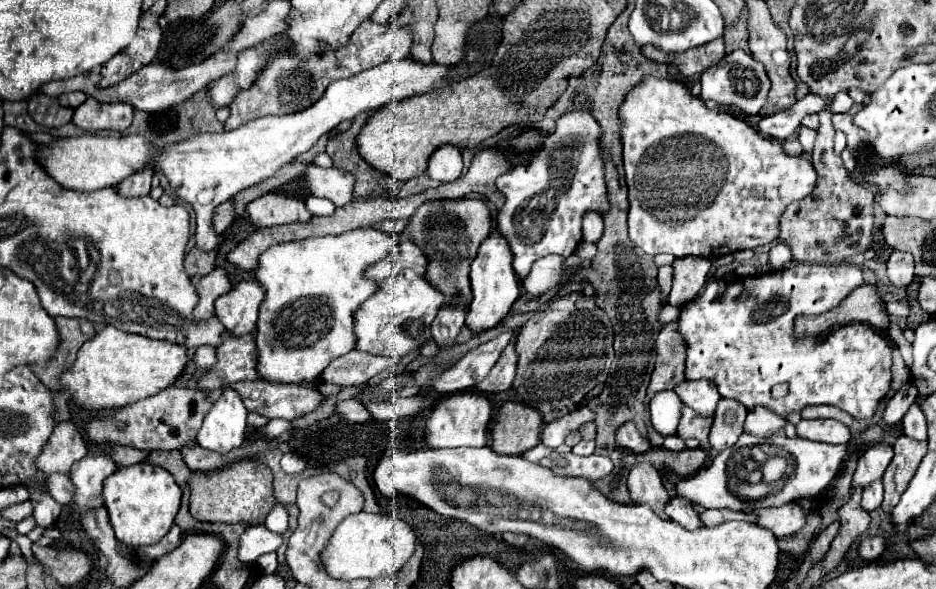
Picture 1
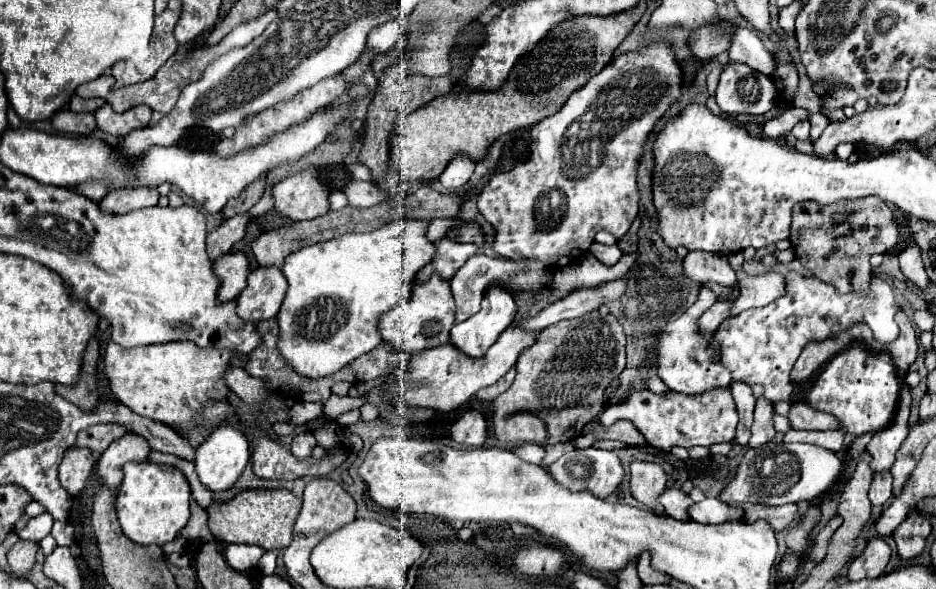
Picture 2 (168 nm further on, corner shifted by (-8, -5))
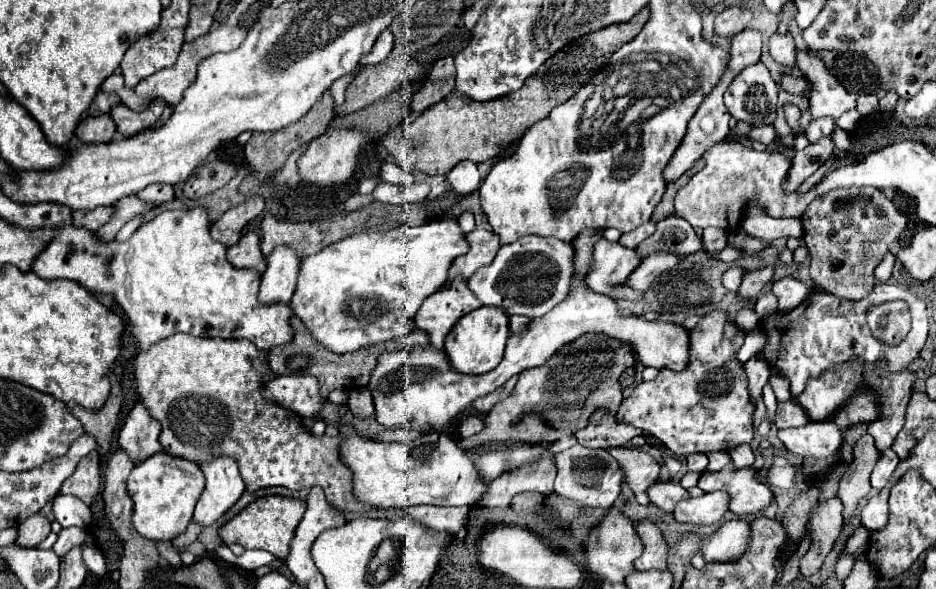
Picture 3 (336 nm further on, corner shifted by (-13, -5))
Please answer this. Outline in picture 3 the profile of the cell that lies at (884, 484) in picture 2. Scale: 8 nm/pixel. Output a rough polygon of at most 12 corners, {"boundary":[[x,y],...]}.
{"boundary":[[893,450],[879,452],[871,486],[881,490],[893,474],[899,458]]}

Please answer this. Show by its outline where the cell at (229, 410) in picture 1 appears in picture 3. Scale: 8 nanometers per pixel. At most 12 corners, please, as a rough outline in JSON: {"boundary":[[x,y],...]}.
{"boundary":[[233,458],[201,464],[193,522],[211,526],[245,486]]}

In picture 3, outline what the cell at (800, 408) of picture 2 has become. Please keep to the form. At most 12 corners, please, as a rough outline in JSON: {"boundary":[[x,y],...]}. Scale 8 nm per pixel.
{"boundary":[[795,400],[777,406],[775,426],[795,428],[809,422]]}

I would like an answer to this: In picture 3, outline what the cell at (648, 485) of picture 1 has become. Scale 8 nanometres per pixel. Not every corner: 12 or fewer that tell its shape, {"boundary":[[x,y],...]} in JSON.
{"boundary":[[629,446],[605,448],[617,458],[639,504],[649,504],[647,488],[661,464]]}

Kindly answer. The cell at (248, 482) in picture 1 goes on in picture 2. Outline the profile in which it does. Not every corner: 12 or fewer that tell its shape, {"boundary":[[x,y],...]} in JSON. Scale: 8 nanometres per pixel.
{"boundary":[[240,490],[206,508],[226,544],[290,544],[302,498]]}

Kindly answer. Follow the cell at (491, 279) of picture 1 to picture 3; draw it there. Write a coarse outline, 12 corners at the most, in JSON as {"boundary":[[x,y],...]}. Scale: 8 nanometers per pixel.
{"boundary":[[481,306],[445,338],[455,372],[495,368],[509,338],[509,314]]}

